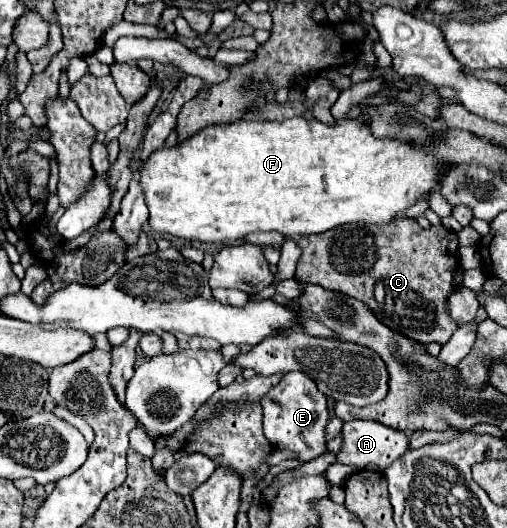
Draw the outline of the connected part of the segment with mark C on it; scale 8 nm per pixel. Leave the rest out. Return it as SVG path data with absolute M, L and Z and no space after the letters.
M400 215L394 223L352 223L350 227L336 227L334 231L326 231L322 235L302 235L298 237L298 245L302 247L302 259L296 269L296 279L304 283L318 283L326 289L334 289L364 301L374 315L394 331L416 339L420 343L446 343L456 331L456 323L450 319L446 311L446 297L454 289L452 273L458 265L458 237L454 231L440 227L422 229L416 219Z

